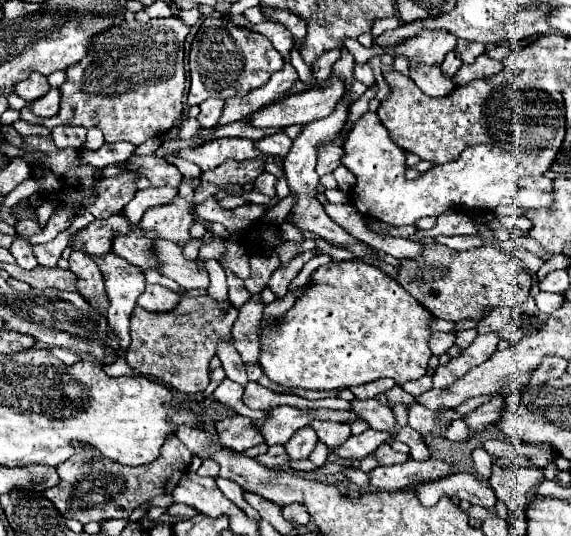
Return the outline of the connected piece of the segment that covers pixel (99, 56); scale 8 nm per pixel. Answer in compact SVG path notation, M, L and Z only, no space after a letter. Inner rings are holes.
M176 16L170 18L156 18L148 22L136 24L122 24L116 28L110 28L108 32L94 38L92 48L84 60L70 66L66 70L66 82L60 86L62 90L62 102L58 116L50 120L34 118L32 112L20 112L20 118L28 124L38 124L48 130L54 126L84 126L92 128L98 126L104 132L106 142L132 142L142 144L148 138L162 136L168 126L176 122L176 118L182 114L182 96L184 96L184 38L188 36L190 26L182 24Z

